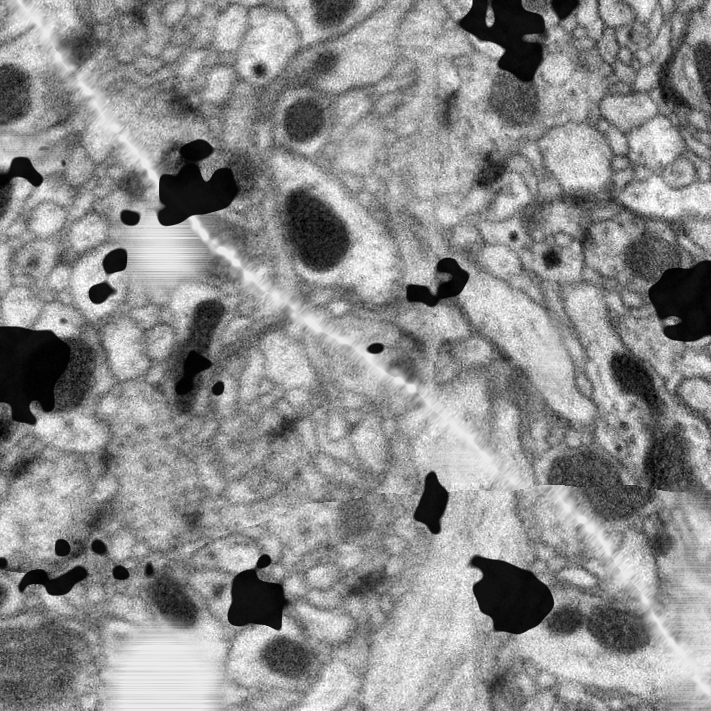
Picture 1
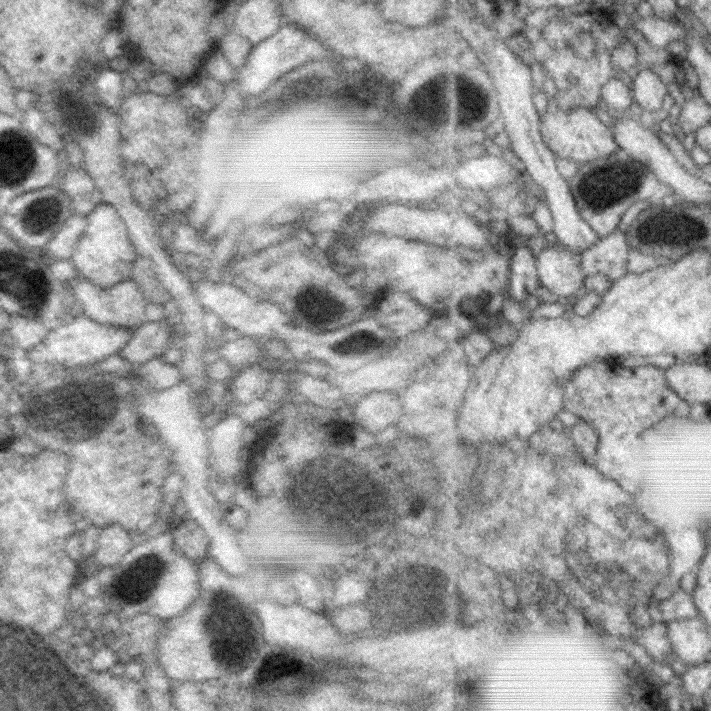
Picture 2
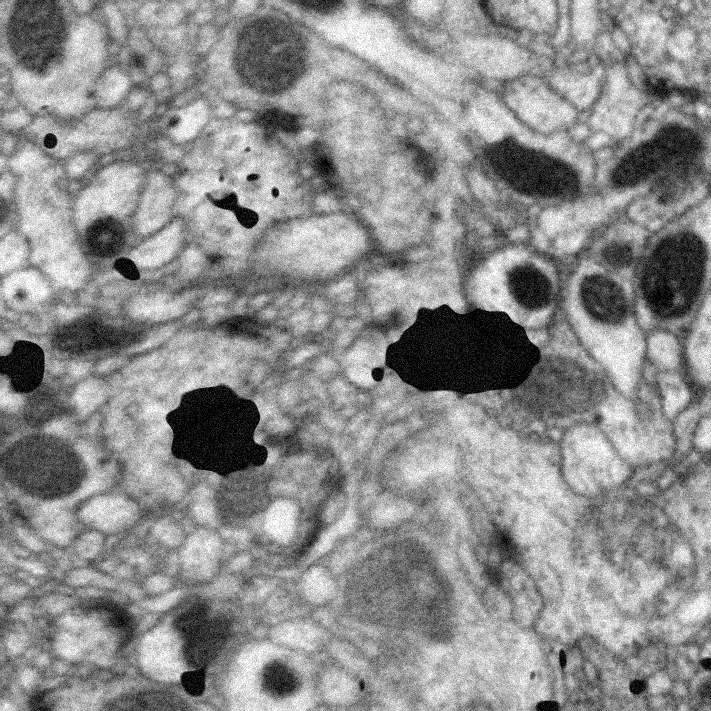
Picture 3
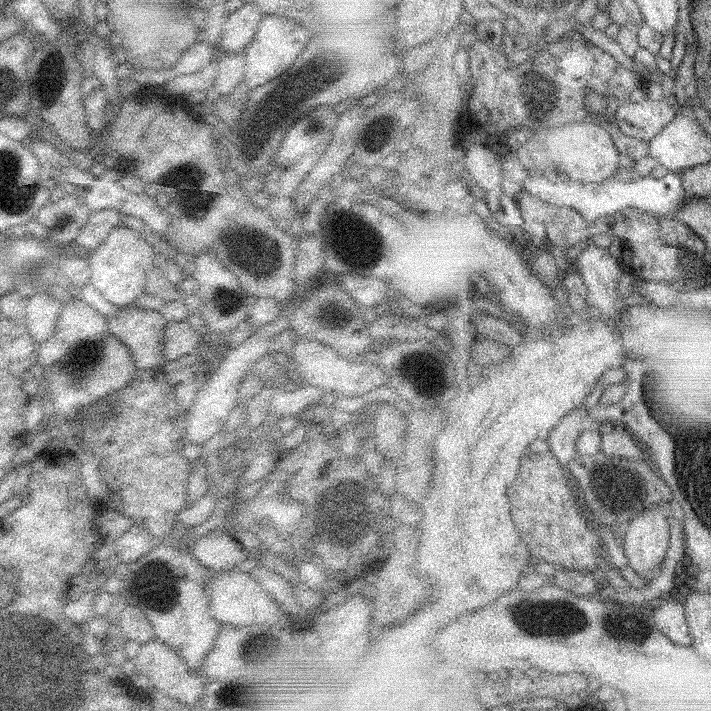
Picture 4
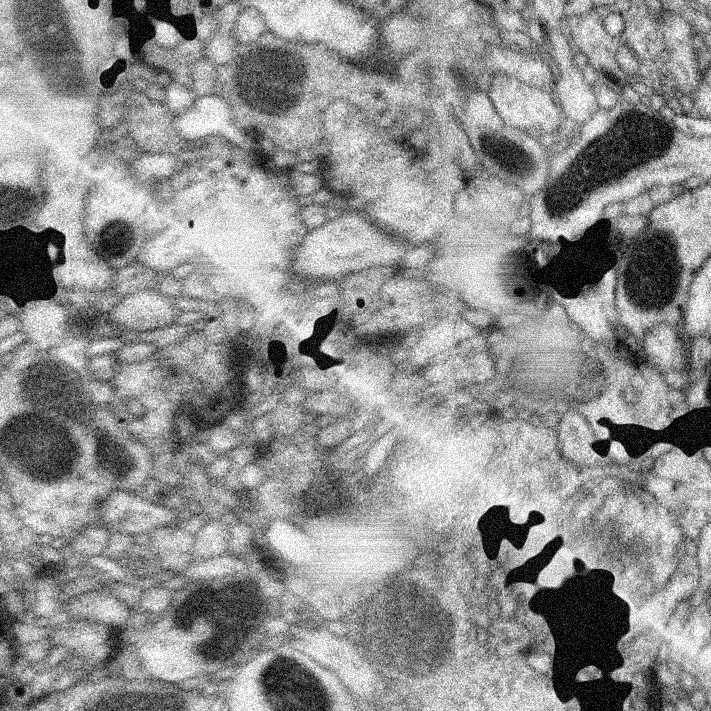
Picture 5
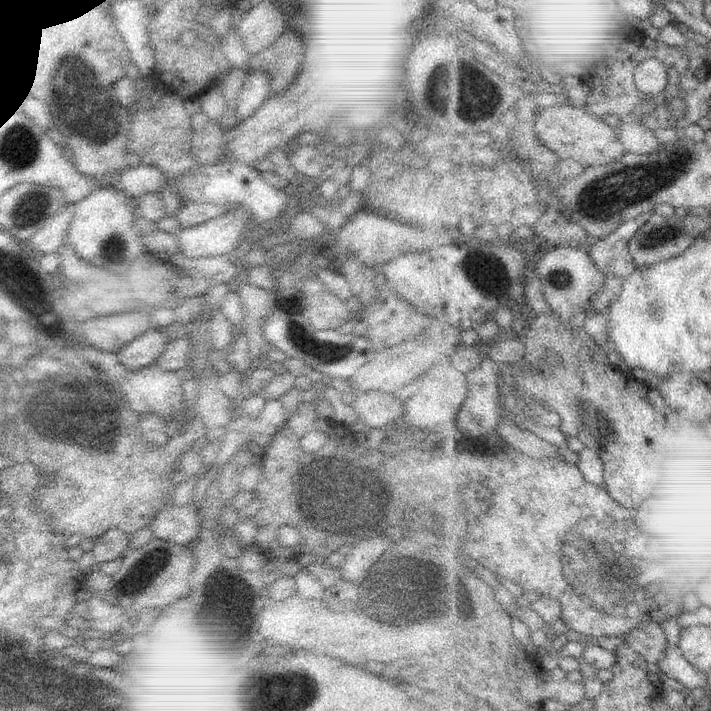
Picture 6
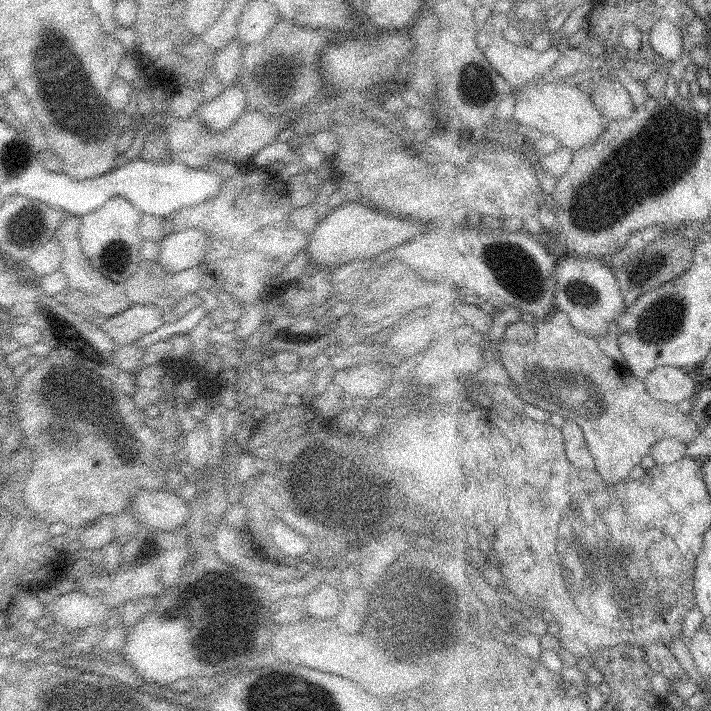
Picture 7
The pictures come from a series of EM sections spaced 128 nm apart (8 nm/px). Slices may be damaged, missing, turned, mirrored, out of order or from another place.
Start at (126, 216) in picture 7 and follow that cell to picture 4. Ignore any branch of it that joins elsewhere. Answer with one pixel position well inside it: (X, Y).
(118, 266)

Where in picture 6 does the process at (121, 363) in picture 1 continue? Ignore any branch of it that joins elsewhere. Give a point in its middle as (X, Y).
(108, 293)

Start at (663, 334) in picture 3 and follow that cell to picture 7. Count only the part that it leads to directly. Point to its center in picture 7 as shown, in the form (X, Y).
(669, 384)

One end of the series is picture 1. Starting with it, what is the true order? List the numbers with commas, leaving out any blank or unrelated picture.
1, 4, 2, 6, 7, 5, 3

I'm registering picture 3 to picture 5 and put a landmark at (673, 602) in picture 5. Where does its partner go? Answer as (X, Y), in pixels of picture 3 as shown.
(687, 624)

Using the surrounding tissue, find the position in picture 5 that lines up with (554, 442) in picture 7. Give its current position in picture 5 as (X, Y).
(554, 435)

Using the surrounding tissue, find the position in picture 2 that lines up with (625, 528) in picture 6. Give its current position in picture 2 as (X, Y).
(619, 510)

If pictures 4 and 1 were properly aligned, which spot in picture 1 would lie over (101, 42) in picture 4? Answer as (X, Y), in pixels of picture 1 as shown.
(90, 40)

